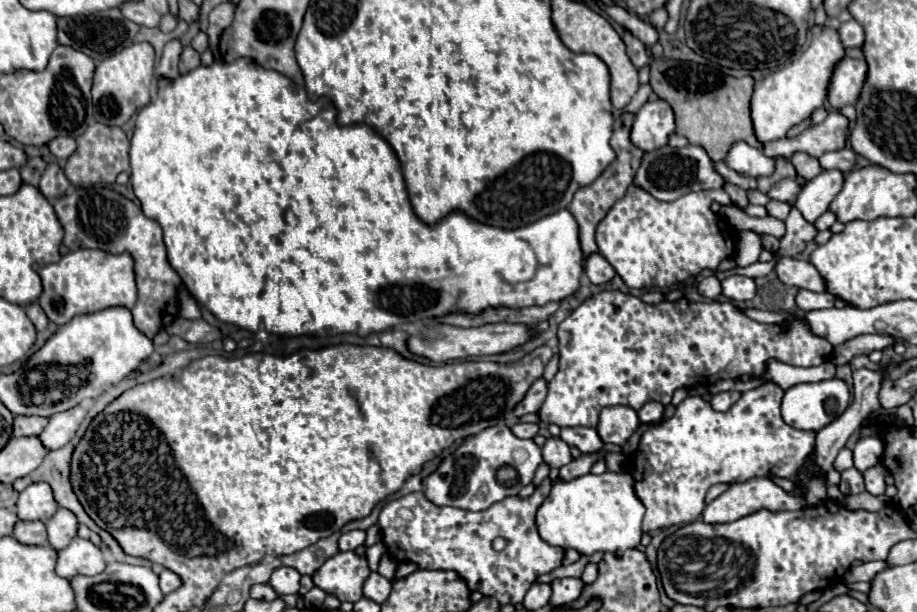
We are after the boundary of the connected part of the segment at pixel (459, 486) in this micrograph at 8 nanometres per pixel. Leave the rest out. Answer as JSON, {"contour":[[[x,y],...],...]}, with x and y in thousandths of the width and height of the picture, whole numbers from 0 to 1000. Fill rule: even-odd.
{"contour":[[[539,694],[510,714],[495,737],[495,747],[484,747],[478,766],[460,783],[462,809],[478,828],[526,835],[541,819],[547,819],[550,812],[565,809],[565,802],[580,786],[582,770],[589,757],[589,730],[580,717],[567,717],[556,704],[556,698]]]}

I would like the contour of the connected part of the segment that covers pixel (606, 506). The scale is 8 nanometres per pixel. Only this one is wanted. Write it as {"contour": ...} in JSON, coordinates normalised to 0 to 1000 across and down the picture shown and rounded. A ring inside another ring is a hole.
{"contour":[[[641,773],[624,786],[604,786],[600,809],[585,835],[585,861],[595,887],[613,897],[628,897],[635,907],[646,907],[650,900],[696,894],[700,877],[700,842],[702,825],[694,812],[689,779],[685,773]]]}

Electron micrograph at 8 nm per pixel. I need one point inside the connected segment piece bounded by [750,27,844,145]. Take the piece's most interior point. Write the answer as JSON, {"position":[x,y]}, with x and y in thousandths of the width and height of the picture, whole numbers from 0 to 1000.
{"position":[859,155]}

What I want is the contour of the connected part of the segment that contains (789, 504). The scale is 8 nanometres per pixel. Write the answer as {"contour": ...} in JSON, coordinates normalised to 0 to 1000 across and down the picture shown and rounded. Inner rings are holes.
{"contour":[[[822,779],[818,786],[811,789],[800,789],[792,806],[787,806],[785,812],[781,812],[776,822],[770,825],[766,848],[770,855],[796,855],[803,848],[809,848],[814,842],[820,842],[824,835],[838,832],[838,835],[857,835],[857,832],[875,832],[879,828],[879,819],[875,812],[864,812],[862,806],[857,806],[855,799],[851,799],[848,792],[844,792],[838,779]]]}

